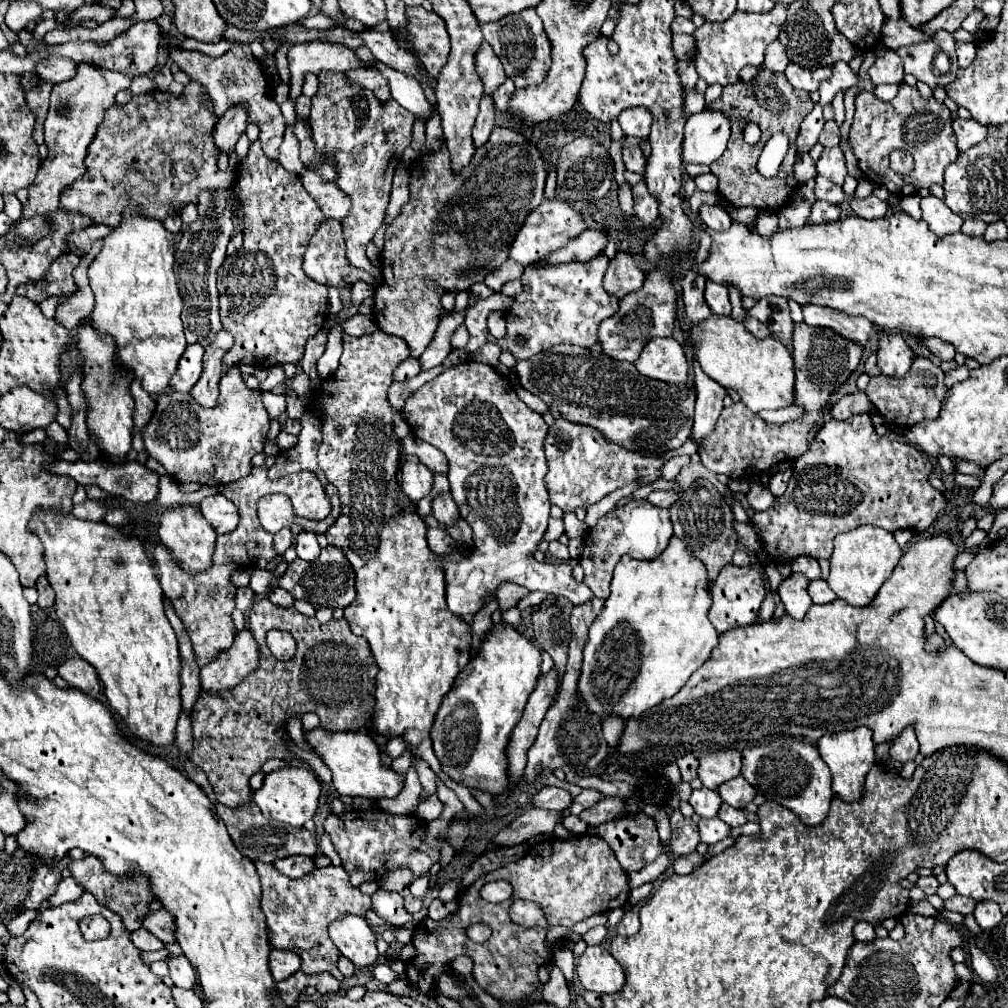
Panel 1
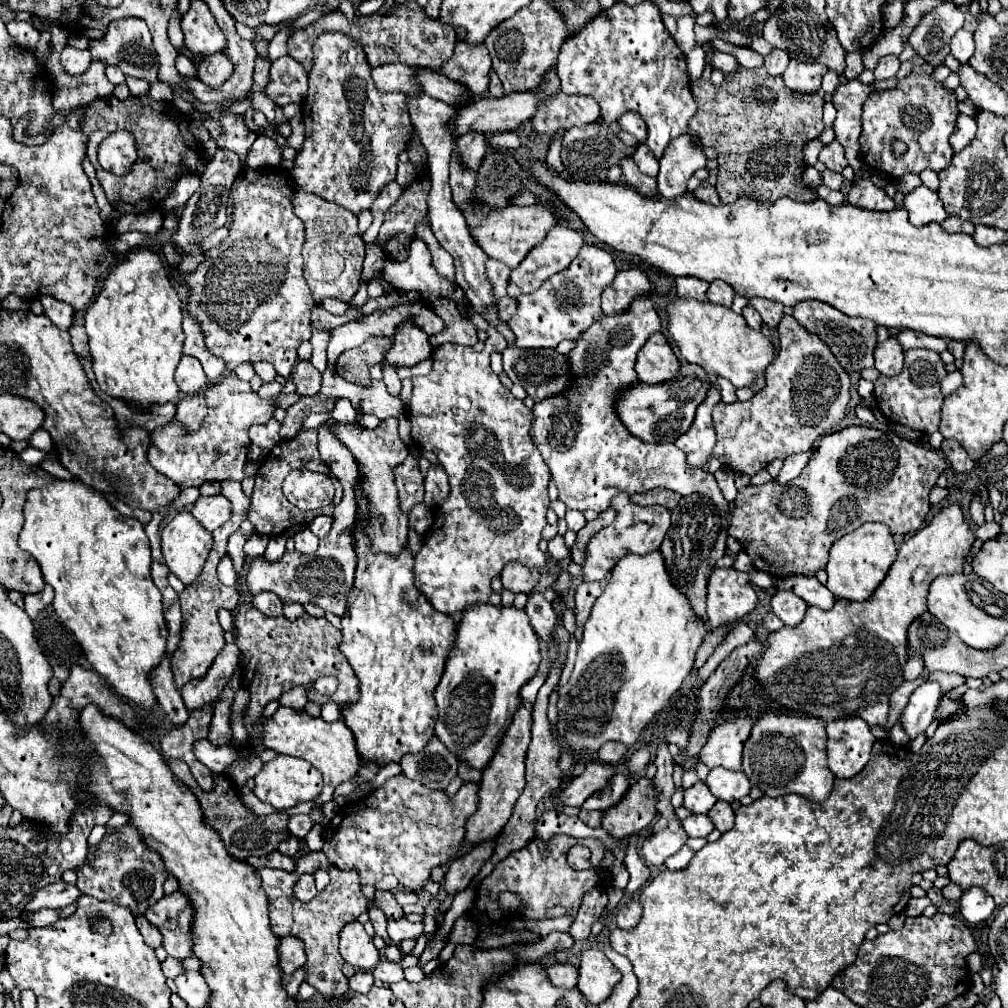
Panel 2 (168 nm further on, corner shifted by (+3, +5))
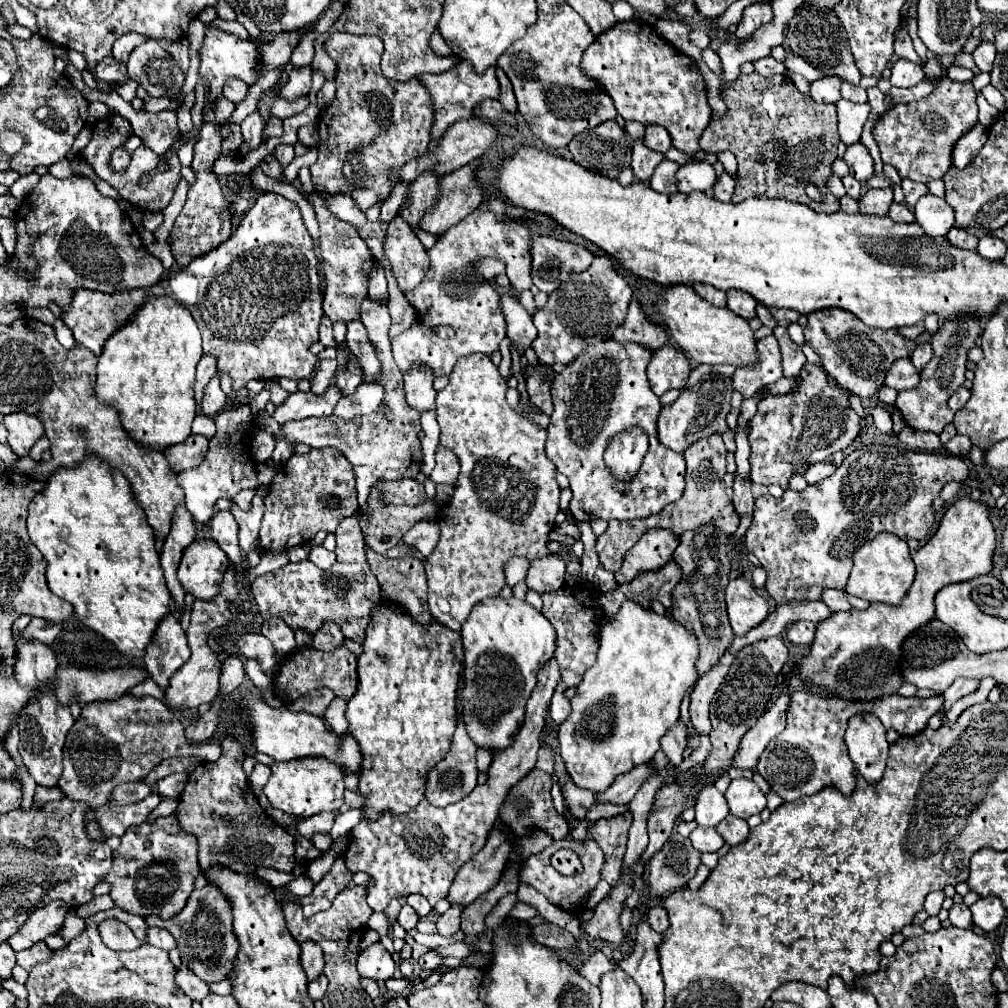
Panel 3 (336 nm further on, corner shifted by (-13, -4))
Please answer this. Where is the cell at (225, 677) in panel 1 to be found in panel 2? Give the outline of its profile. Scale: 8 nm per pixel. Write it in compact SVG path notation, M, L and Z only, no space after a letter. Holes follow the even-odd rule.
M230 642L224 646L224 650L216 656L204 678L196 678L196 682L188 682L188 686L182 688L182 698L188 710L196 710L204 706L206 702L212 702L220 696L220 690L228 686L232 674L236 672L240 662L240 648L236 642Z

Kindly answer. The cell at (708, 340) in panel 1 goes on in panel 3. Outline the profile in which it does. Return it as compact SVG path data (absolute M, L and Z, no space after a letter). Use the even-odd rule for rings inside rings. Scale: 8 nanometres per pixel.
M668 285L666 291L660 293L660 299L656 301L658 313L662 317L662 323L670 331L672 343L676 343L682 353L696 363L706 365L718 365L718 363L732 363L732 365L748 365L756 363L756 339L746 319L740 319L736 313L728 311L726 307L714 307L708 301L700 299L696 291L690 285Z

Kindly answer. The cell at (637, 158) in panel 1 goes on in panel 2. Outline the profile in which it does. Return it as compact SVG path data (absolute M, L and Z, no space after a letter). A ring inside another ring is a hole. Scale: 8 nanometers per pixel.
M638 144L632 160L638 164L640 172L644 172L648 176L656 176L658 174L658 160L654 158L654 154L648 150L646 144Z

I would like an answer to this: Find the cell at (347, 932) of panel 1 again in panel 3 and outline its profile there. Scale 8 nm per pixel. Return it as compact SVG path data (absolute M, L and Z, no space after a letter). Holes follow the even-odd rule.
M374 943L374 945L368 945L366 949L360 951L358 973L362 977L382 983L382 981L390 979L394 975L394 971L396 971L396 963L384 945Z

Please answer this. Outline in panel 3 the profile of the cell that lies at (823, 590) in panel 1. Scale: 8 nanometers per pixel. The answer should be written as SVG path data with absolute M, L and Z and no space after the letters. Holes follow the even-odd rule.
M826 589L824 595L822 595L822 601L834 613L838 613L838 611L850 611L852 609L850 603L848 603L848 599L846 599L846 591L842 591L842 589Z

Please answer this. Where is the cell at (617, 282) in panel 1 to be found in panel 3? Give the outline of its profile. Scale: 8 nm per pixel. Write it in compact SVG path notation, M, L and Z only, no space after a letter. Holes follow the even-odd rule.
M632 299L630 307L628 307L628 315L626 315L624 323L614 331L612 339L620 345L638 343L642 347L648 347L648 351L652 351L652 353L658 351L668 341L664 329L646 319L646 315L640 309L636 299Z

